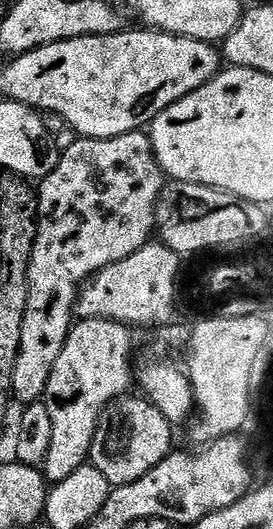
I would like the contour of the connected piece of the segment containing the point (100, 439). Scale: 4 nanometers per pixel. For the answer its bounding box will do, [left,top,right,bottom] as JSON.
[90,394,174,488]

